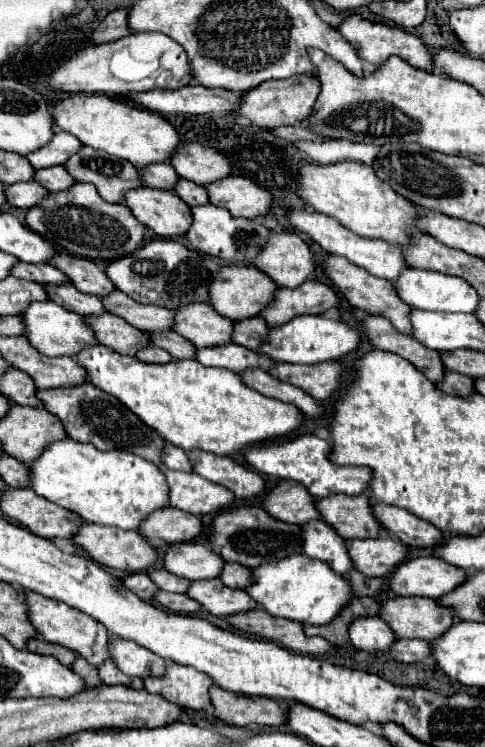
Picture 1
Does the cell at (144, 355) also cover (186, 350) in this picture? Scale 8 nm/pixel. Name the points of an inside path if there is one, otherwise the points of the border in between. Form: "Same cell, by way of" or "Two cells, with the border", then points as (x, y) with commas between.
Two cells, with the border (151, 344), (155, 345), (156, 347), (159, 347), (160, 349), (168, 351), (168, 353), (172, 355), (173, 359)

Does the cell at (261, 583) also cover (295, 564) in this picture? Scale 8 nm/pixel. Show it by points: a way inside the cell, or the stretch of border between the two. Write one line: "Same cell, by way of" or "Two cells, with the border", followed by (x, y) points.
Same cell, by way of (278, 578)

